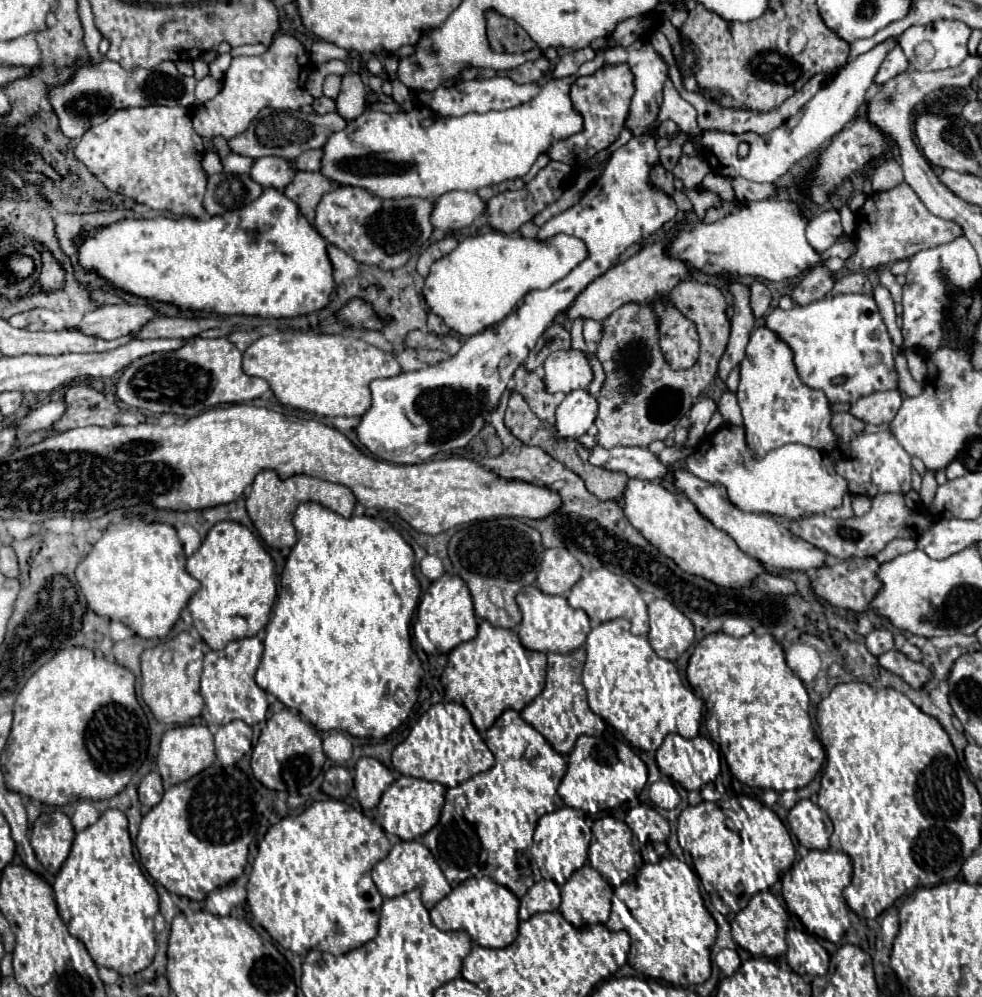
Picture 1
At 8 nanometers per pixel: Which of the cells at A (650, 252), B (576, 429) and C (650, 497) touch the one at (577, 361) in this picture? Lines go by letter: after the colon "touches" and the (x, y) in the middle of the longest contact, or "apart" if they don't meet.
A: apart
B: touches (575, 389)
C: apart

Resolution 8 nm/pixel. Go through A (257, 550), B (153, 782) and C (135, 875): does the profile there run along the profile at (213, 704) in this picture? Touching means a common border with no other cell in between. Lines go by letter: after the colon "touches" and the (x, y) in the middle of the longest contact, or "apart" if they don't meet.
A: touches (232, 641)
B: apart
C: apart

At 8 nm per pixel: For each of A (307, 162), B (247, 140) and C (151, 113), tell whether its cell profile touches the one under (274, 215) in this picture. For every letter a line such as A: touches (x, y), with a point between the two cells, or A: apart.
A: apart
B: apart
C: touches (188, 216)

